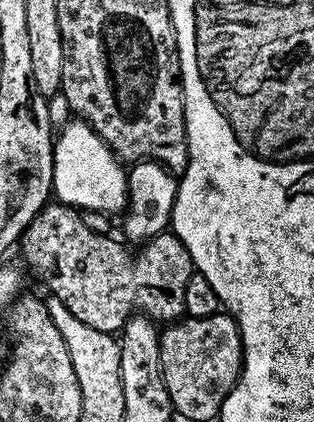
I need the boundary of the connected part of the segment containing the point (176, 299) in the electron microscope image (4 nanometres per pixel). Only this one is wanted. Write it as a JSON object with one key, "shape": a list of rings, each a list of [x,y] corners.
{"shape":[[[49,202],[30,222],[30,226],[20,237],[18,248],[24,251],[24,260],[32,267],[32,272],[52,291],[52,296],[69,312],[75,323],[85,324],[99,332],[119,333],[124,323],[141,312],[153,322],[175,322],[185,315],[186,282],[190,282],[194,271],[192,255],[176,233],[169,230],[159,232],[153,240],[135,256],[123,248],[119,239],[111,240],[111,235],[90,230],[87,219],[77,209],[59,202]]]}

